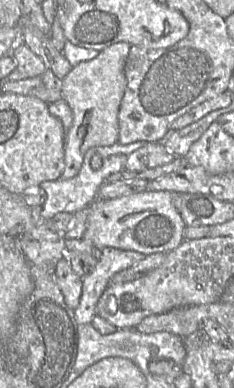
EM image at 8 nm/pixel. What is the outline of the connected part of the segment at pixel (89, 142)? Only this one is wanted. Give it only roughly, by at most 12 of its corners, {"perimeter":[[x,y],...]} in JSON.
{"perimeter":[[114,43],[62,80],[72,110],[60,179],[118,143],[130,47]]}

